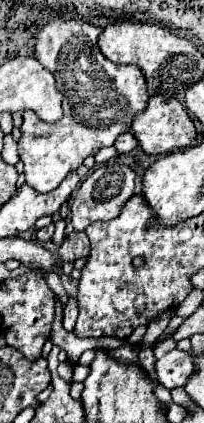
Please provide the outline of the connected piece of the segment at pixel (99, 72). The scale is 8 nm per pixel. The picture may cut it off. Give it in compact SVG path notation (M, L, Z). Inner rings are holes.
M53 20L37 34L35 58L53 72L55 80L63 80L65 92L65 114L59 122L41 122L37 114L23 112L19 156L25 164L27 184L37 192L51 192L87 156L95 156L103 146L113 146L119 134L129 132L133 118L149 100L139 68L109 62L97 48L99 34L101 28L81 20Z

